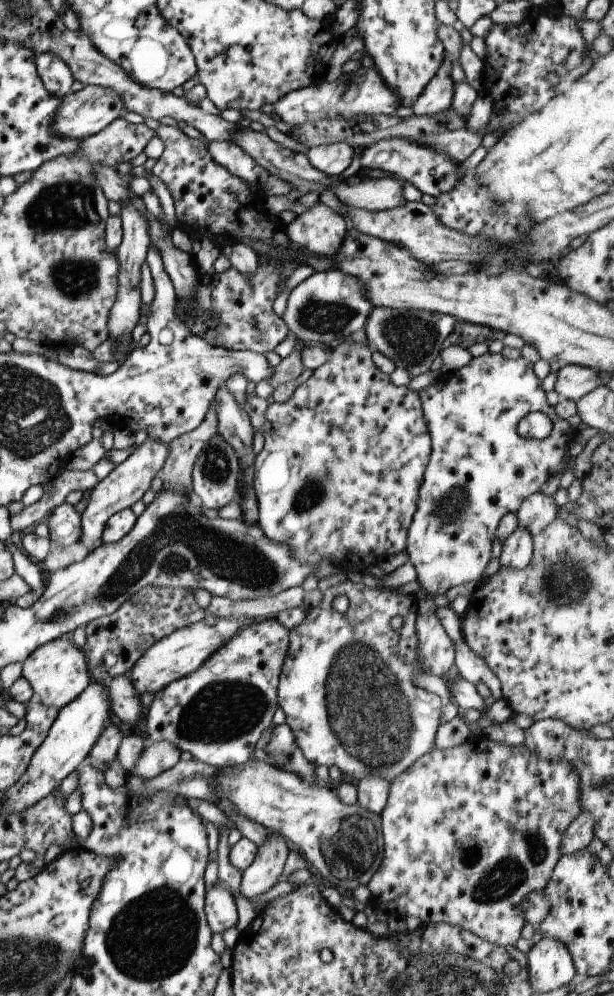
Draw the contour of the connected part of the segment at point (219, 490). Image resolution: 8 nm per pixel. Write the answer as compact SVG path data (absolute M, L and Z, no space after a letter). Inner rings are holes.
M215 433L205 442L203 448L195 457L190 474L192 491L195 496L201 499L201 504L204 508L219 510L219 508L222 508L237 497L237 473L238 464L235 450L231 448L231 445L226 440L223 440L222 436Z

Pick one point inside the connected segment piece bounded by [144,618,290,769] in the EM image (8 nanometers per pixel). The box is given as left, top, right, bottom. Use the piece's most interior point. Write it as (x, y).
(217, 713)

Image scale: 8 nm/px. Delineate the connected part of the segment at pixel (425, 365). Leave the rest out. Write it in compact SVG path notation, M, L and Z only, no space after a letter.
M375 306L371 309L361 333L370 350L383 354L396 368L403 368L414 377L427 372L431 362L440 356L441 344L453 330L455 322L456 319L445 314Z

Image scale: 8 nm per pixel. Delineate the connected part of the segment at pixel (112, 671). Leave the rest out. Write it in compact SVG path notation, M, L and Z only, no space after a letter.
M154 587L140 588L115 612L91 620L84 627L84 658L93 683L105 684L113 676L127 674L135 661L152 644L189 624L201 622L205 610L197 606L192 589Z

